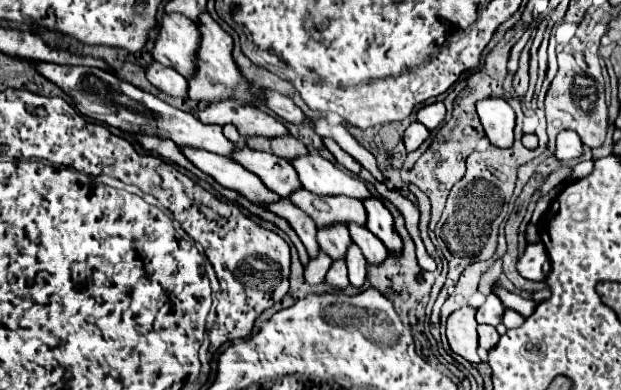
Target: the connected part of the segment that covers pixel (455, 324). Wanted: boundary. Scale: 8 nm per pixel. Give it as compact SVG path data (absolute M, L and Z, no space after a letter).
M459 308L447 318L447 340L455 354L471 364L479 364L477 354L477 322L473 318L475 308Z

